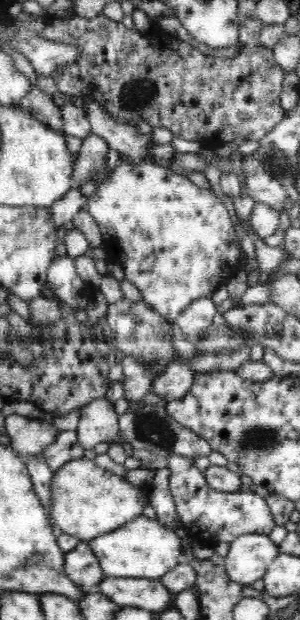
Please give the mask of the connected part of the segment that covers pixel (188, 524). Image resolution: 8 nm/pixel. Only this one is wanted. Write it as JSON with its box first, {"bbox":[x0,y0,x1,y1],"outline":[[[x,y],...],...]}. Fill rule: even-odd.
{"bbox":[167,455,276,546],"outline":[[[172,455],[167,464],[171,476],[168,486],[170,496],[175,499],[175,510],[182,527],[192,543],[206,543],[214,546],[217,542],[233,542],[243,534],[269,535],[276,522],[269,512],[265,499],[254,491],[221,492],[213,490],[205,481],[203,472],[192,464],[187,456]]]}

